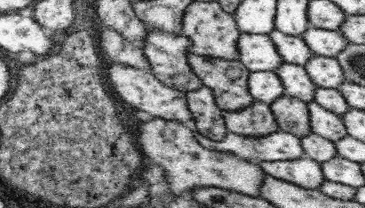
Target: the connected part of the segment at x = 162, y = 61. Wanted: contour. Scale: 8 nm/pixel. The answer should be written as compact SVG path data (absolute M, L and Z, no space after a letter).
M150 29L142 45L151 71L165 85L185 93L204 86L188 60L192 47L188 37Z

